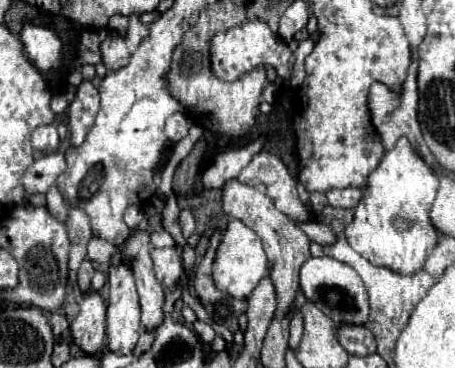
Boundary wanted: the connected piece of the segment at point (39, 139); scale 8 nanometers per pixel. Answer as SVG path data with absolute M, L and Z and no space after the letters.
M47 124L47 126L39 126L33 130L31 136L31 146L35 150L41 152L53 152L59 146L59 136L57 136L57 126L55 124Z

